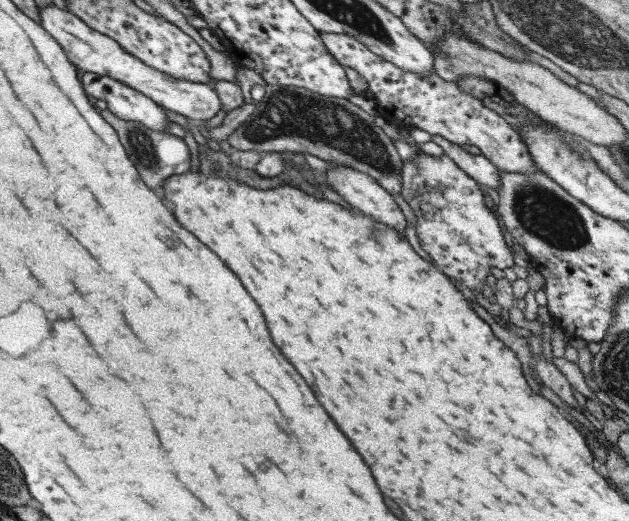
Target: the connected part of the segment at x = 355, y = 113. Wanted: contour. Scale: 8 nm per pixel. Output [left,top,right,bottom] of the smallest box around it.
[227,85,401,195]

